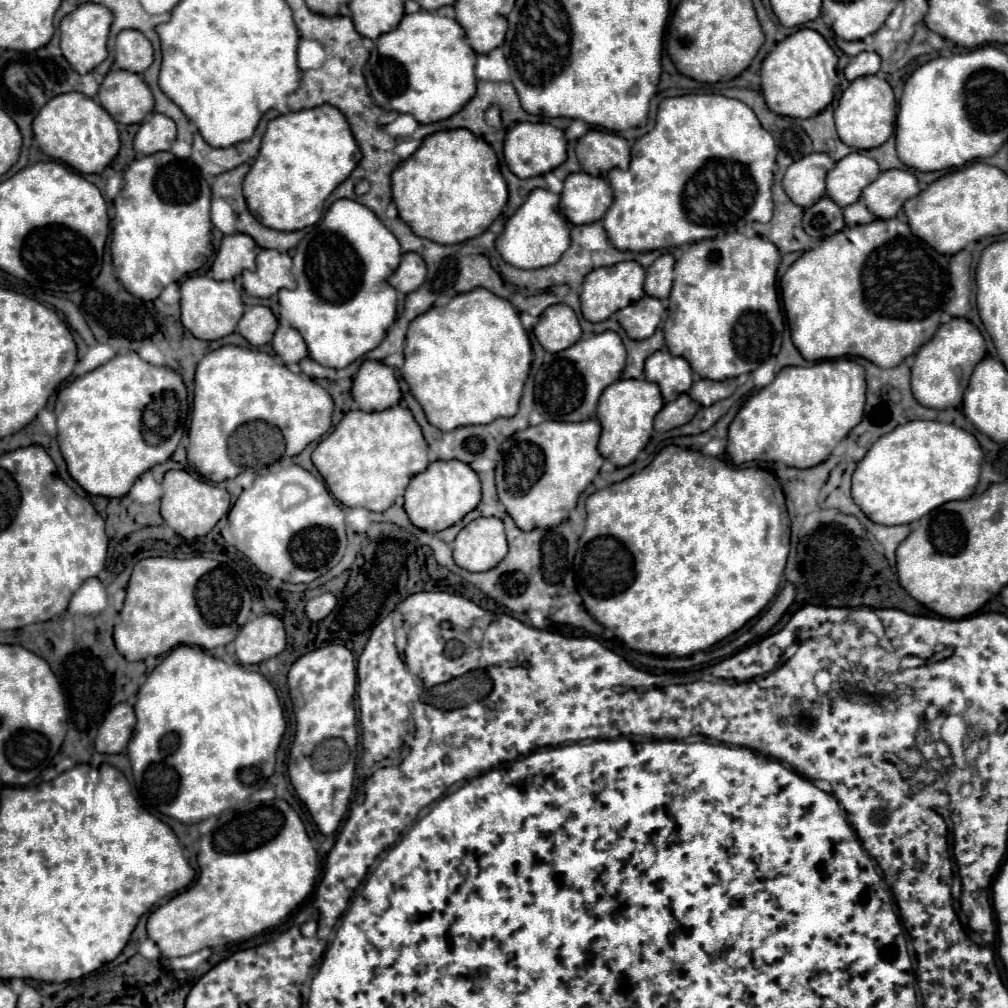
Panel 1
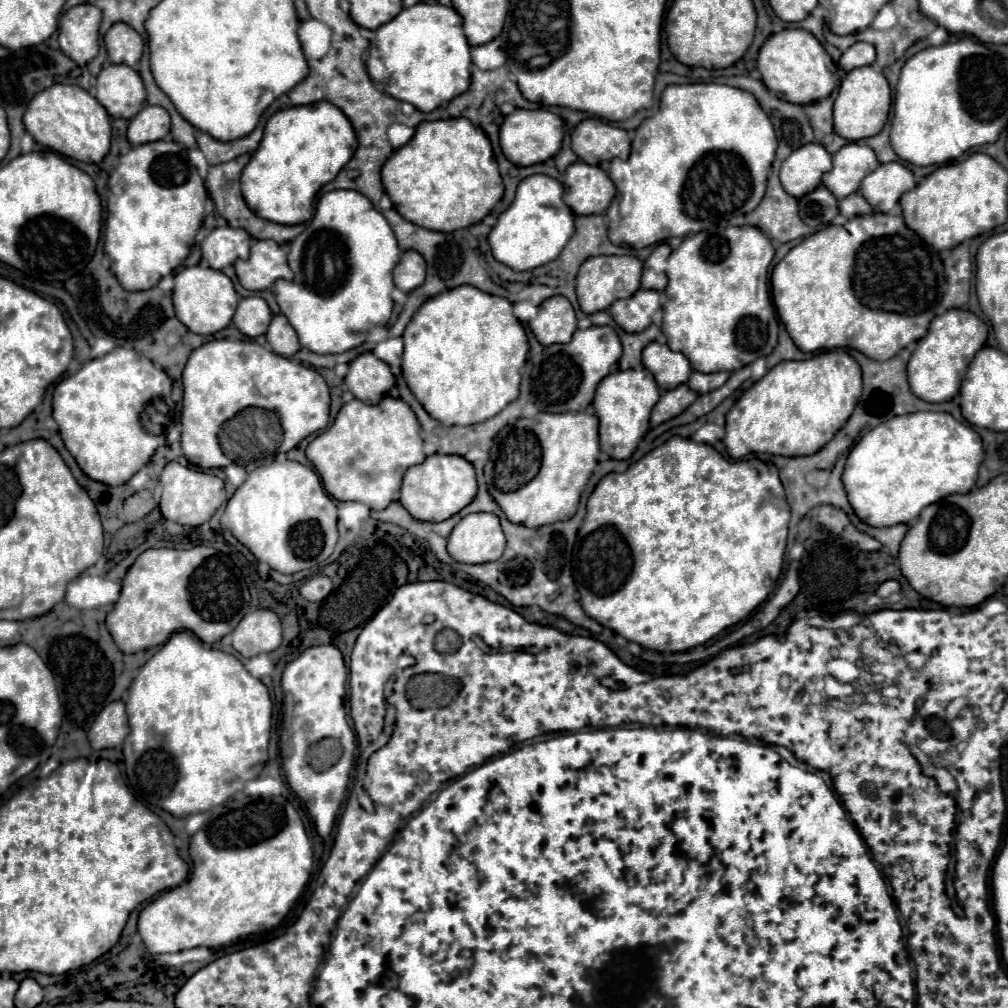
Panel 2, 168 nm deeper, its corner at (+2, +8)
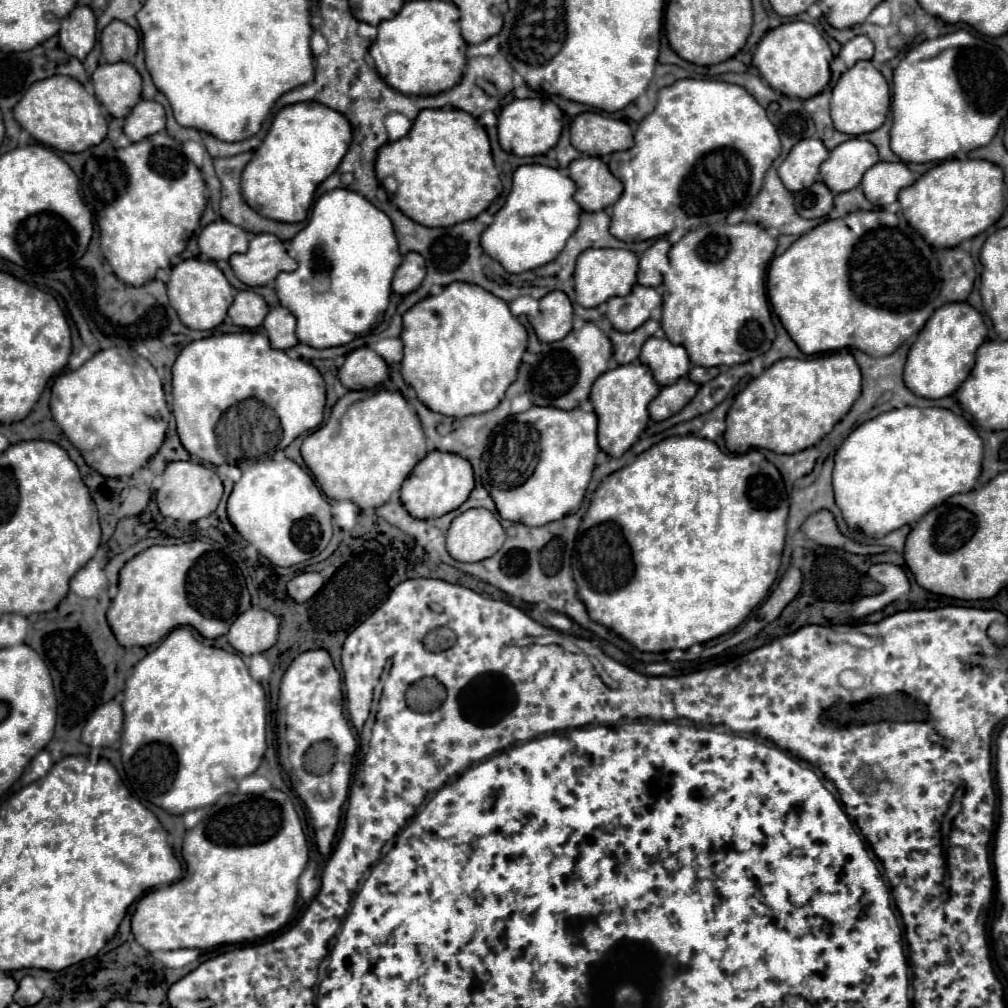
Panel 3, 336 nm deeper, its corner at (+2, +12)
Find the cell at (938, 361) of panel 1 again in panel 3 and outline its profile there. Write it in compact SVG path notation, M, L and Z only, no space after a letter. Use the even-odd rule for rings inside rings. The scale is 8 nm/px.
M954 302L938 308L924 324L916 342L908 352L904 366L904 382L916 394L924 398L944 398L954 394L962 380L974 368L974 352L986 338L986 324L982 314L966 302Z

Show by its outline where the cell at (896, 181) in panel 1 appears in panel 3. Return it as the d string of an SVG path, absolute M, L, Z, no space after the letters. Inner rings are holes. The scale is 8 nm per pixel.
M878 162L862 178L862 190L874 206L888 206L896 202L902 188L914 182L912 172L904 162Z

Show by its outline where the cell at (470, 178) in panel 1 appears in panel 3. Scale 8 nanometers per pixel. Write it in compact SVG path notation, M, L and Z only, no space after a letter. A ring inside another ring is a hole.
M422 110L404 138L378 150L376 176L378 180L394 176L398 190L392 202L410 220L428 228L472 220L502 192L488 134L476 118L462 110Z

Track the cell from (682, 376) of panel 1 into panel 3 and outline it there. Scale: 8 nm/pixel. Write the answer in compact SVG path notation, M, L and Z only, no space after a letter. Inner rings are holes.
M650 338L642 346L640 362L650 366L654 372L654 380L660 386L670 386L674 380L688 376L692 364L688 360L688 354L682 346L668 342L666 338Z

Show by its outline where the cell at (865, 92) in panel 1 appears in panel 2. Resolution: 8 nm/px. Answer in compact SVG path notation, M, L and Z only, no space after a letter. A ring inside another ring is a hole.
M872 66L854 68L842 80L838 96L834 100L834 130L836 130L836 134L840 134L842 138L846 138L850 142L876 136L888 120L890 104L892 104L892 92L890 92L890 86L888 86L886 78L882 76L882 72L874 70Z

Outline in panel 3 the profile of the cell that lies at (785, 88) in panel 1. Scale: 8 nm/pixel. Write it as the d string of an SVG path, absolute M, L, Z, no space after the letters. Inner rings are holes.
M796 20L768 30L758 42L752 64L760 70L760 76L778 92L786 96L798 96L802 100L820 94L830 82L830 60L832 50L814 24Z

